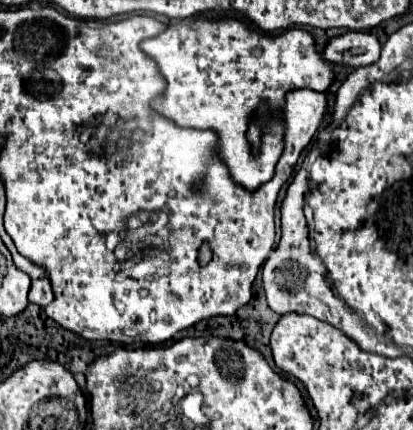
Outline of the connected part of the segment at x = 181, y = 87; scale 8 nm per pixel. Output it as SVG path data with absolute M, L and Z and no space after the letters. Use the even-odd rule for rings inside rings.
M226 17L218 21L212 19L196 19L190 23L180 21L170 23L166 31L162 31L160 35L144 39L144 43L140 43L140 49L144 51L144 55L154 59L160 75L166 79L166 91L160 98L150 103L150 107L180 127L214 131L218 135L220 161L228 167L232 181L236 181L236 185L248 191L256 191L262 183L272 179L276 163L282 155L284 149L282 109L286 93L294 89L312 89L324 93L334 81L332 63L328 63L324 55L318 53L316 39L308 31L298 27L280 33L266 33L256 27L250 27L250 23L236 17ZM260 105L268 105L270 123L264 127L260 149L254 153L246 139L246 131L252 119L256 117Z

